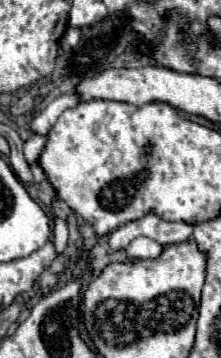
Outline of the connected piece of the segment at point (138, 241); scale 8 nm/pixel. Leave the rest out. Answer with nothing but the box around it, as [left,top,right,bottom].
[126,236,162,260]

